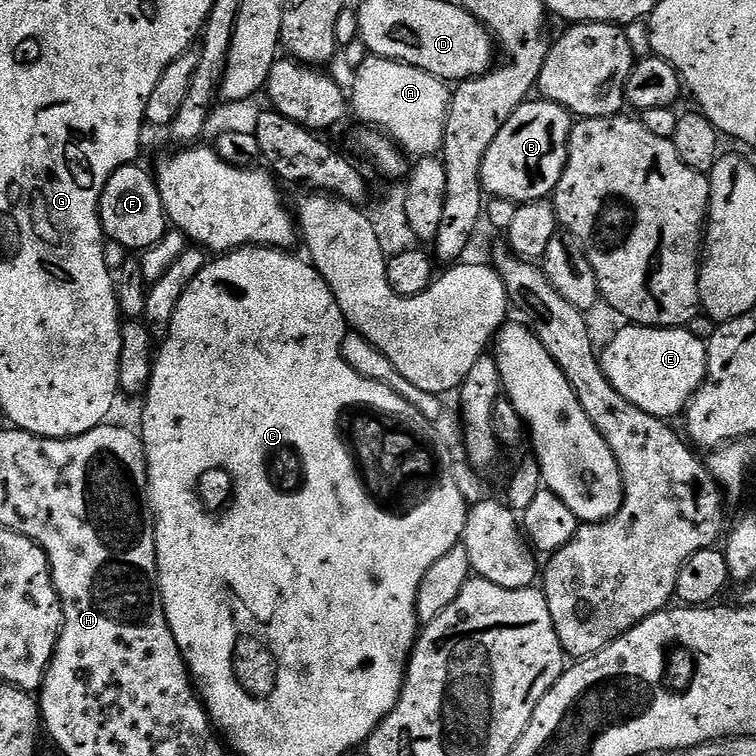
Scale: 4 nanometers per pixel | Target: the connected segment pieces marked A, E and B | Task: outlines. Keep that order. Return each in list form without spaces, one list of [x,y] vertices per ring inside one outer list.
[[[369,55],[355,69],[350,88],[350,108],[360,119],[359,123],[371,126],[389,136],[404,149],[409,157],[435,157],[444,147],[444,127],[448,118],[450,88],[437,76],[426,74],[426,70],[403,64],[397,60],[384,60],[381,56]]]
[[[624,326],[620,333],[609,342],[608,345],[603,345],[602,351],[599,353],[600,365],[604,371],[604,377],[611,382],[614,390],[618,390],[618,394],[622,394],[622,398],[626,398],[626,402],[630,402],[634,406],[638,406],[638,410],[646,410],[646,414],[654,414],[659,420],[671,421],[672,416],[676,416],[685,411],[688,405],[691,404],[693,396],[700,387],[703,386],[708,378],[708,346],[703,339],[699,340],[694,333],[688,332],[687,327],[682,328],[646,328],[643,326]]]
[[[529,98],[498,130],[494,146],[486,152],[480,181],[485,193],[497,200],[513,200],[517,206],[551,197],[568,165],[568,143],[574,116],[545,98]]]

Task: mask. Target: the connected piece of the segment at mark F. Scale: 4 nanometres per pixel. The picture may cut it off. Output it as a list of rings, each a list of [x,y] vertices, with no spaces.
[[[133,162],[114,170],[114,174],[106,182],[100,199],[100,221],[108,240],[113,240],[129,250],[147,250],[159,242],[168,231],[170,221],[164,213],[160,191],[153,173],[139,168]]]

